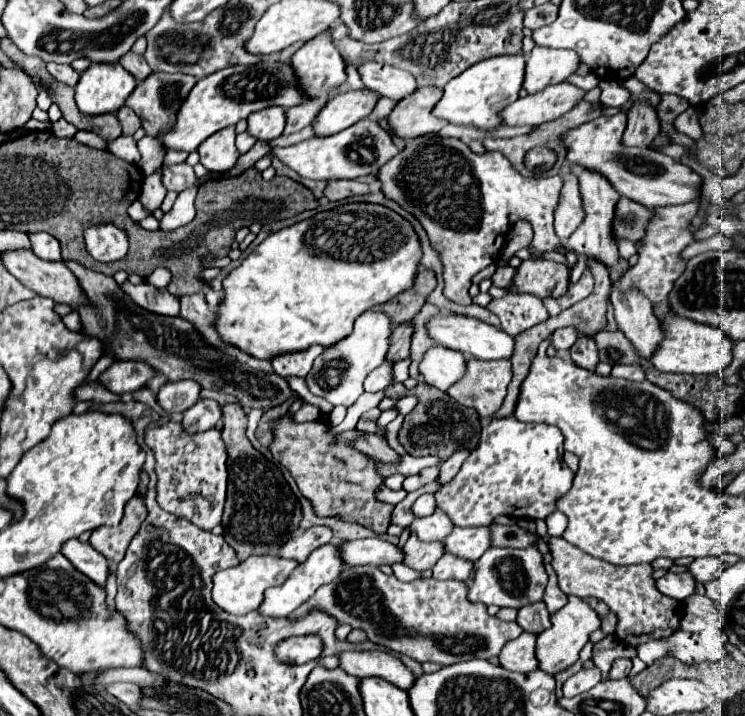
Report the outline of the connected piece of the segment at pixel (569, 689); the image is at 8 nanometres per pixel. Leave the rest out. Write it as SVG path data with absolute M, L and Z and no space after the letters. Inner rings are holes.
M583 668L583 670L579 670L577 674L573 674L573 676L563 684L563 694L565 694L567 698L573 698L573 696L577 696L577 694L581 694L581 692L591 690L599 680L601 680L599 668L589 668L589 670Z

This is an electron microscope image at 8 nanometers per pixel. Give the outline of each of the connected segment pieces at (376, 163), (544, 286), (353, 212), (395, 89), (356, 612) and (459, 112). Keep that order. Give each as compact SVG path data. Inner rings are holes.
M359 120L347 130L333 136L315 136L305 142L293 146L277 146L275 156L295 170L299 176L309 180L335 180L335 178L359 178L365 174L377 174L381 166L385 166L391 158L399 154L387 130L383 130L377 122Z
M529 258L517 268L511 292L529 292L535 296L563 296L569 288L569 268L559 262Z
M341 204L269 234L235 270L231 270L223 280L225 298L217 310L217 330L223 340L261 360L269 360L269 356L283 352L297 352L311 344L323 344L323 348L327 348L349 336L355 318L365 310L411 288L421 258L421 242L409 220L381 204Z
M363 64L359 68L359 74L367 88L391 100L401 100L417 90L417 82L407 70L399 70L387 64Z
M351 566L341 572L339 580L321 586L315 596L299 606L289 618L299 618L313 608L331 612L339 624L361 628L371 642L417 662L429 660L447 666L471 658L499 656L503 646L517 638L523 628L517 622L505 622L491 616L485 604L467 598L467 590L463 580L419 578L401 582L395 576L387 576L377 566Z
M497 56L473 64L443 88L443 98L433 108L433 114L449 124L473 126L479 130L495 130L503 126L501 110L519 98L519 90L525 78L523 56Z

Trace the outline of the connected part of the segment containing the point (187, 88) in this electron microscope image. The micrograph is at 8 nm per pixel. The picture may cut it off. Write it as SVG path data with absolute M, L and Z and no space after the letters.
M153 72L149 74L143 82L137 84L137 88L131 92L131 96L127 98L127 106L137 112L137 116L141 118L141 126L145 128L145 132L149 136L157 136L159 130L167 128L167 124L171 124L171 120L175 120L175 112L179 110L179 104L187 98L187 94L191 92L191 88L195 86L195 78L189 74L165 74L165 72Z

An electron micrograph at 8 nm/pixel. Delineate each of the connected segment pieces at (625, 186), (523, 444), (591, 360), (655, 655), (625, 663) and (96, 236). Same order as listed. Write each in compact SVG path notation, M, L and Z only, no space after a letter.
M619 112L615 116L599 116L591 122L585 122L577 128L567 130L561 134L561 146L567 150L565 160L573 166L591 170L601 174L611 182L611 186L625 198L639 202L647 208L655 206L671 206L671 204L685 204L691 200L701 200L701 176L695 174L689 166L659 154L655 150L643 148L627 148L621 138L625 132L627 116Z
M509 418L491 420L479 446L463 462L459 474L437 494L441 508L457 526L489 526L495 516L547 518L555 512L555 500L571 488L573 472L563 464L563 434L551 424L523 424Z
M579 336L577 342L571 346L571 360L575 366L585 368L589 372L595 372L597 364L599 364L599 356L597 356L597 348L593 338L583 338Z
M649 640L647 644L637 646L637 654L639 654L639 658L645 660L645 662L655 662L655 660L659 660L663 654L667 654L667 652L663 652L663 650L667 650L667 646L665 646L663 640Z
M619 658L619 660L615 660L613 662L613 668L611 668L611 678L625 678L627 674L629 674L629 670L631 670L631 660L627 660L627 658Z
M93 224L85 230L87 252L97 262L117 262L127 254L129 238L115 224Z

